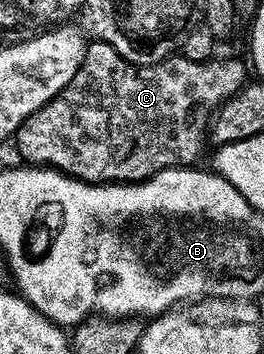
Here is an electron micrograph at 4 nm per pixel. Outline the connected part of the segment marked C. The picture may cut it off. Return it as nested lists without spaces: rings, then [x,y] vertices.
[[[91,42],[86,49],[86,56],[72,81],[62,90],[56,98],[47,101],[39,111],[34,111],[26,120],[18,126],[16,140],[18,139],[18,151],[23,155],[27,164],[35,167],[49,167],[57,169],[63,175],[68,175],[72,179],[81,179],[84,183],[140,183],[143,179],[150,179],[156,173],[167,171],[173,167],[193,168],[194,163],[202,155],[202,150],[208,147],[208,128],[212,122],[212,116],[227,99],[230,99],[247,82],[248,67],[235,57],[230,60],[209,59],[201,63],[200,61],[188,61],[181,57],[171,57],[162,63],[154,63],[151,67],[137,67],[130,63],[112,45],[107,43]]]

